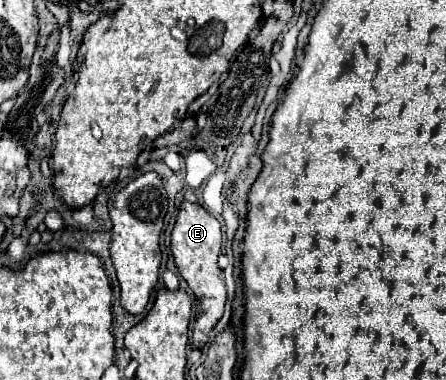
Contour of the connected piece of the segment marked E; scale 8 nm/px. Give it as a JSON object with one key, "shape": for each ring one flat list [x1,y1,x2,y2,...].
{"shape":[[183,201,179,207,177,223,171,233,171,253,175,259,175,265,181,273,181,277,191,287,195,299,197,299,197,311,195,311,195,325,193,325,193,347,203,349,209,341,211,329,217,325,217,321,223,317,223,307,227,299,225,281,221,277,221,269,217,267,217,257,221,253,221,225,219,221,209,215,199,203]]}

